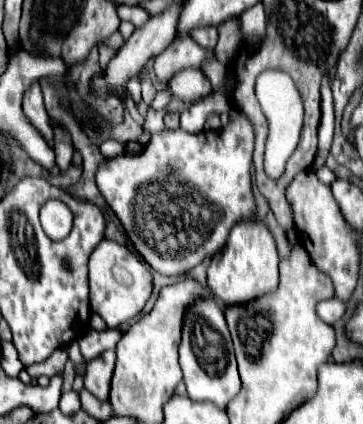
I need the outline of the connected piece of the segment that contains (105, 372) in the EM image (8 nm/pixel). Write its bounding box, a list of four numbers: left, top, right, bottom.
[85,352,115,400]

